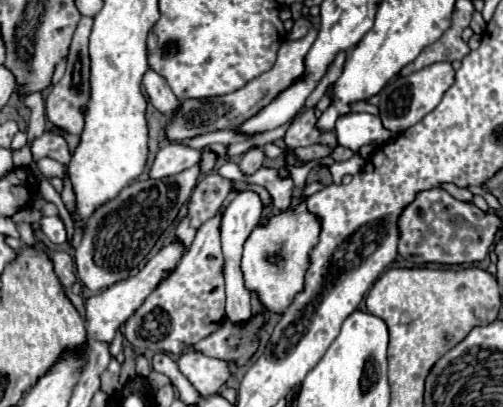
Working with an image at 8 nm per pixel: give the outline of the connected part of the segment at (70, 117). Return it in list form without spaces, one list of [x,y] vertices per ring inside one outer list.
[[[82,17],[72,43],[70,43],[70,51],[68,51],[68,61],[66,61],[66,73],[62,77],[60,83],[56,83],[50,91],[50,95],[46,97],[46,117],[60,129],[64,129],[66,133],[72,135],[80,135],[82,127],[84,127],[84,115],[82,115],[82,107],[88,103],[88,95],[90,95],[90,85],[88,85],[88,77],[90,77],[90,61],[88,61],[88,37],[92,31],[92,19],[90,17]]]

